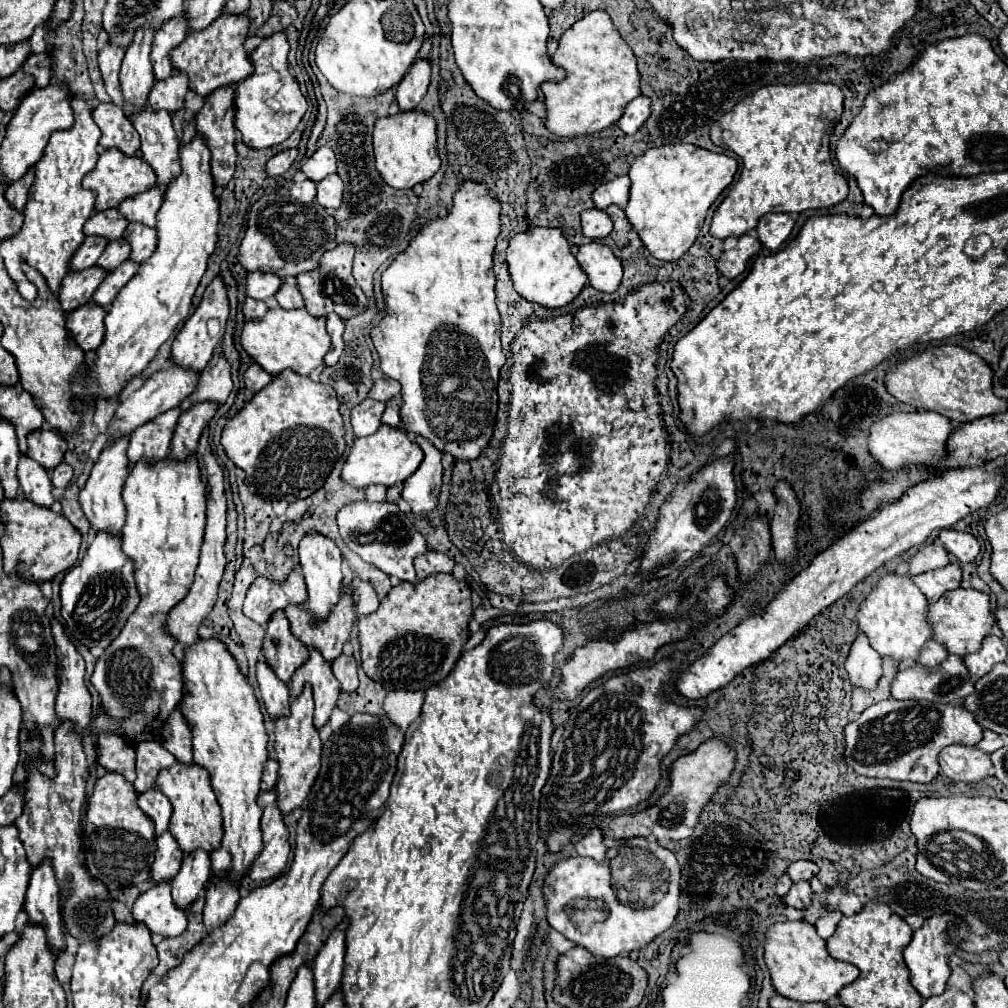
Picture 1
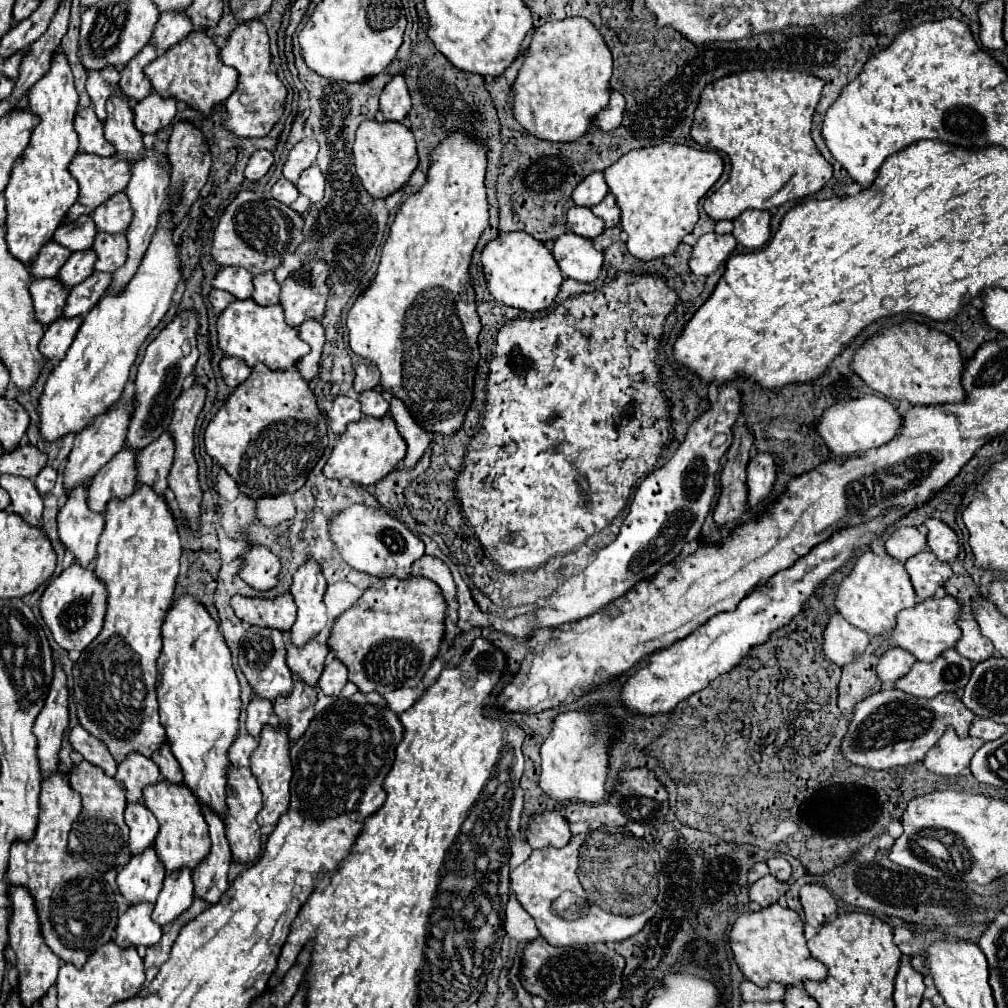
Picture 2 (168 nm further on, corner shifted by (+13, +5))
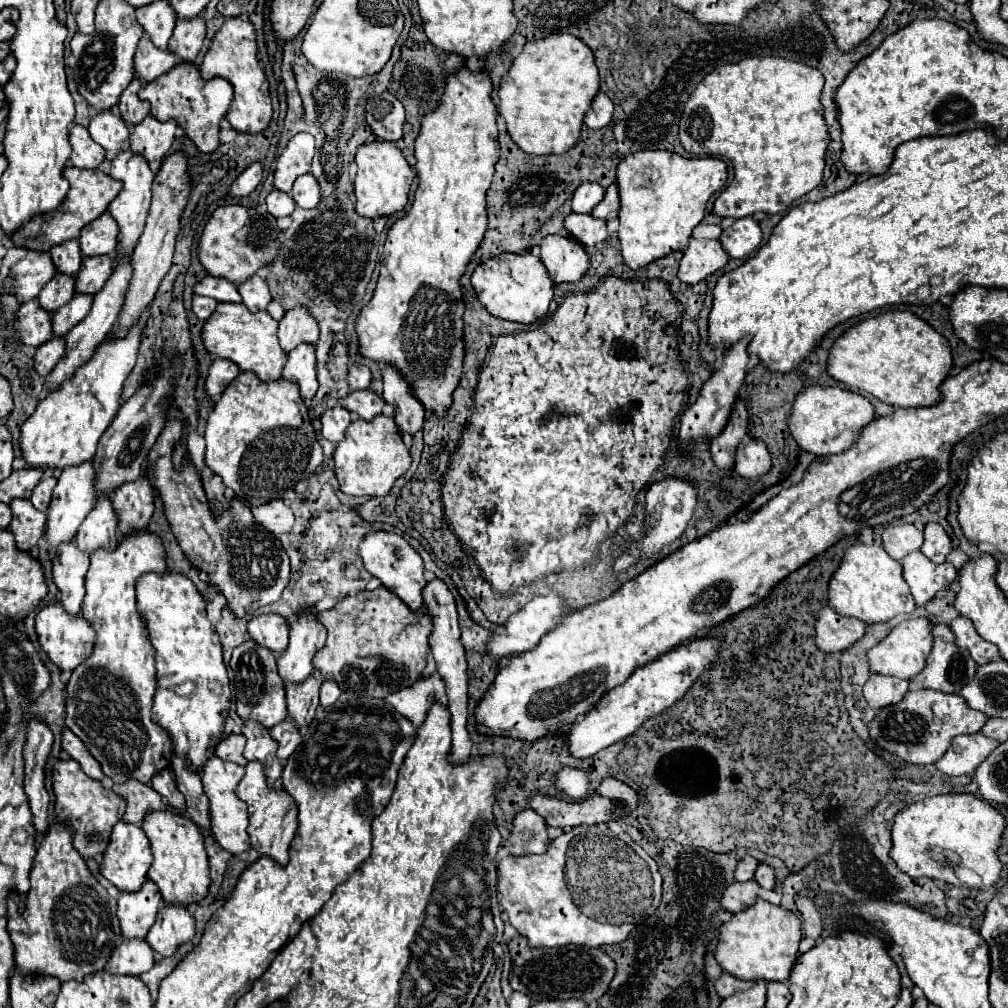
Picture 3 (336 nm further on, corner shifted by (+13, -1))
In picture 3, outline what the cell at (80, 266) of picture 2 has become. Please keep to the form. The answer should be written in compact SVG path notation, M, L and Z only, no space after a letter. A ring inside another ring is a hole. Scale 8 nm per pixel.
M54 275L38 295L42 309L54 313L64 307L74 297L74 277L72 275Z

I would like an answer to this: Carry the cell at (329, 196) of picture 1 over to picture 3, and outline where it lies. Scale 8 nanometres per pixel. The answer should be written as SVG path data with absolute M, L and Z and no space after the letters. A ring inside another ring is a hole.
M306 173L306 175L300 175L296 181L294 181L294 187L290 191L290 195L294 197L296 205L302 207L302 209L314 209L320 201L320 187L318 187L318 181L314 175Z

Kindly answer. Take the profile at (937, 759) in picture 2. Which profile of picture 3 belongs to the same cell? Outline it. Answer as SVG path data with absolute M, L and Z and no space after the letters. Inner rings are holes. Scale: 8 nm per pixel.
M982 733L958 735L942 759L936 761L936 769L950 777L974 773L976 767L998 747L998 741L984 737Z

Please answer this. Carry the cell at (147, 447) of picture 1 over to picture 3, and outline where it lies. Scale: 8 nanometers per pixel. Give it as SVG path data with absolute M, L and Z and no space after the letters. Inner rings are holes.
M100 495L90 515L86 515L86 519L82 521L82 527L78 529L78 535L76 535L78 547L88 553L94 553L100 547L114 549L118 543L116 529L118 529L118 517L116 517L112 499L110 495Z

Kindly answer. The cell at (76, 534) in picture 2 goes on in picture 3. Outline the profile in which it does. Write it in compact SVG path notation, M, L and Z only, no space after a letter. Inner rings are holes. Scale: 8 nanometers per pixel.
M62 543L58 555L52 559L54 583L60 591L60 603L72 615L82 609L84 599L84 575L90 565L90 555L82 555L74 543Z

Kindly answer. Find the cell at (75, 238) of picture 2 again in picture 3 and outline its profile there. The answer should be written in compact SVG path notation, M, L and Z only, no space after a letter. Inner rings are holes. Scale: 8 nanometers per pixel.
M70 239L66 243L54 245L50 249L50 257L52 257L52 261L54 261L54 265L60 273L76 275L80 263L82 263L82 253L80 253L80 247L78 247L78 239Z

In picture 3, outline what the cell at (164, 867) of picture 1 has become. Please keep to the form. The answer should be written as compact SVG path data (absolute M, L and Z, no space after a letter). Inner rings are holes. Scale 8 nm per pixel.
M146 879L138 891L122 891L118 897L118 919L124 937L144 937L162 907L158 887Z

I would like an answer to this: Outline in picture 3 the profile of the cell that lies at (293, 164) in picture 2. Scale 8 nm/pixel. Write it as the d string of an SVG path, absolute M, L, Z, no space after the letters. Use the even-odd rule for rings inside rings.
M298 133L290 139L284 153L278 157L274 171L274 187L280 191L290 191L296 177L310 173L310 163L316 153L314 137L310 133Z

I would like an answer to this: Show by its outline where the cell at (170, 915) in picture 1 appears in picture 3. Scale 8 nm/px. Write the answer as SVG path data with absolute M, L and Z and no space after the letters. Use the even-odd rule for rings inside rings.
M124 939L112 951L106 969L114 975L142 975L154 965L154 951L146 947L146 939Z

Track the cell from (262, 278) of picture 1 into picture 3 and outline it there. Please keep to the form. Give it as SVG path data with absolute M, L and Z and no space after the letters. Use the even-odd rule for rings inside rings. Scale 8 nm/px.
M204 277L196 289L194 289L196 295L206 295L206 297L212 297L216 301L230 301L230 303L242 303L242 297L238 293L238 287L234 283L230 283L228 279L222 279L222 277Z

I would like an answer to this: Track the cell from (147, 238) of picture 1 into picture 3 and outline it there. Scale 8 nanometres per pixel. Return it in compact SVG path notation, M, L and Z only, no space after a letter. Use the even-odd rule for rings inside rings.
M98 255L94 259L84 259L76 275L76 291L98 293L112 275L114 263L110 263L110 259L112 259L110 255Z

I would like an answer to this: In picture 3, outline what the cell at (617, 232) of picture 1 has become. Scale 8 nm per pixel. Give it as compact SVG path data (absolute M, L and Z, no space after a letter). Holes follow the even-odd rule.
M612 183L612 185L606 189L606 195L604 195L602 203L598 203L598 205L594 207L592 217L594 217L594 219L610 221L610 219L616 219L616 217L618 217L618 209L620 209L618 187L616 187L616 183Z

